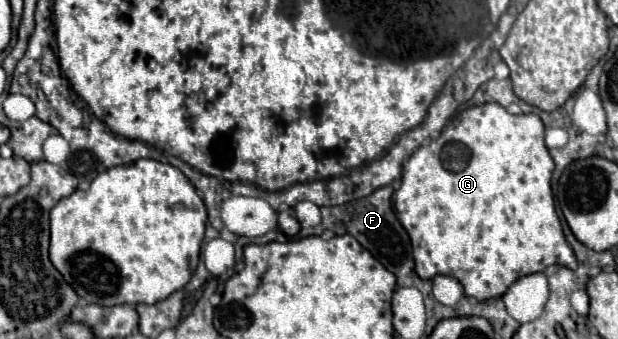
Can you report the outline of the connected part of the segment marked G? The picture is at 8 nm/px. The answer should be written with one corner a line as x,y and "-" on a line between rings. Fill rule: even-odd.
496,102
490,104
482,104
482,106
472,106
466,108
462,112
458,112
450,124
442,130
442,134
432,140
430,144
420,146
406,162
404,162
404,172
402,172
402,186
394,192
394,212
398,216
398,220
402,220
402,226
406,228
406,232
410,234
412,240
412,254
414,254
414,262
416,262
416,272
420,278
434,278
436,274
448,274
454,276
456,280
462,282
466,296
476,298
476,300
488,300
488,298
500,298
512,282
516,282
522,276
534,274
534,272
544,272
548,266
560,264
560,266
568,266
568,268
576,268
576,256
572,252
572,248
568,246
564,232
562,232
562,224
560,218
556,214
554,208
554,198
552,198
552,188
550,188
550,178
554,172
554,160
544,144
544,124
540,120
538,114
520,114
514,116
510,112
506,112
506,108
502,108

